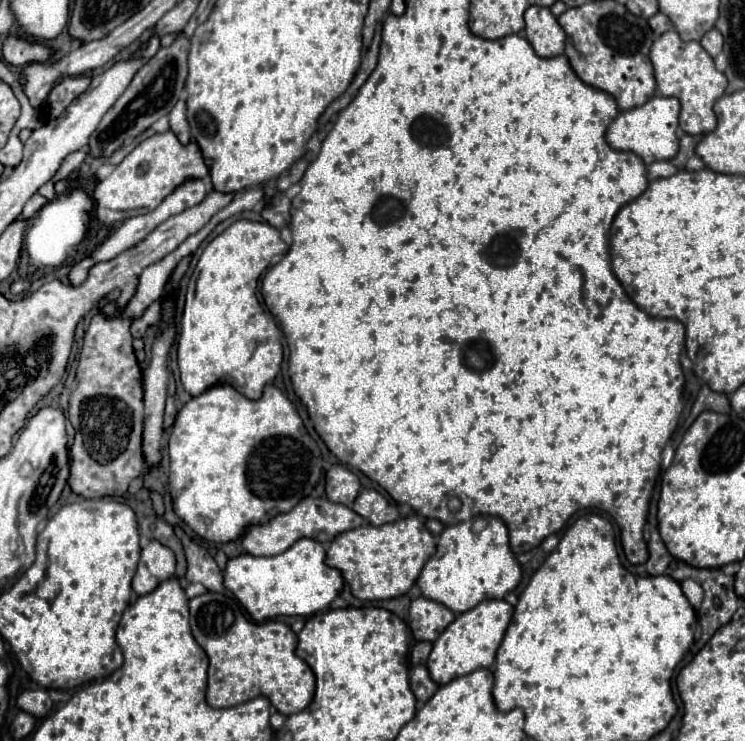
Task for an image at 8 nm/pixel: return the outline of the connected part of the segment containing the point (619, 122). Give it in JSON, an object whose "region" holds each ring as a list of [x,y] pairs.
{"region":[[[654,95],[648,103],[642,107],[634,107],[628,111],[622,111],[608,127],[606,131],[606,141],[610,143],[612,149],[620,151],[634,151],[644,159],[644,163],[662,161],[662,159],[674,159],[678,153],[678,113],[680,113],[680,101],[676,97],[662,97]]]}

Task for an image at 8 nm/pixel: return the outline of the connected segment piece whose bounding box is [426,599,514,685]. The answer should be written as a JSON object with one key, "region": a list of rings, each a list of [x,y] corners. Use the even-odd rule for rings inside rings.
{"region":[[[486,599],[480,605],[476,605],[474,609],[460,613],[456,617],[456,621],[450,623],[446,627],[446,631],[434,641],[434,649],[426,663],[430,677],[438,685],[444,685],[444,683],[448,683],[456,677],[468,675],[476,669],[490,667],[494,663],[498,645],[502,643],[504,631],[512,619],[512,613],[514,613],[514,607],[504,599]]]}

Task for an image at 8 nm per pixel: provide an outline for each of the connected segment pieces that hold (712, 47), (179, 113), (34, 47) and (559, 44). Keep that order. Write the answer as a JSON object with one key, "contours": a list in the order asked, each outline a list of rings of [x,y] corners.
{"contours":[[[[712,29],[712,31],[708,31],[704,37],[702,37],[702,41],[700,41],[700,45],[712,55],[712,57],[716,57],[720,51],[722,51],[722,45],[724,45],[724,39],[722,39],[722,33],[718,31],[718,29]]],[[[178,101],[174,105],[174,109],[170,111],[170,131],[176,133],[176,137],[182,145],[188,145],[192,141],[190,127],[188,127],[188,121],[186,121],[186,103],[184,101]]],[[[8,37],[2,45],[2,55],[8,63],[12,63],[14,67],[20,67],[32,61],[46,61],[52,55],[52,51],[38,43],[28,43],[18,37]]],[[[532,5],[526,9],[524,19],[526,19],[524,35],[540,57],[556,57],[564,53],[566,33],[548,7]]]]}

